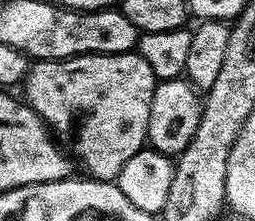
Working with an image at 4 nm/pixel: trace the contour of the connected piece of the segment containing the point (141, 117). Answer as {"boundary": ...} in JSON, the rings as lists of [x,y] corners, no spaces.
{"boundary":[[[132,52],[36,61],[28,69],[21,90],[27,93],[27,105],[37,112],[52,135],[83,161],[90,177],[115,180],[124,164],[148,141],[149,104],[153,104],[156,85],[153,68],[140,54]]]}

